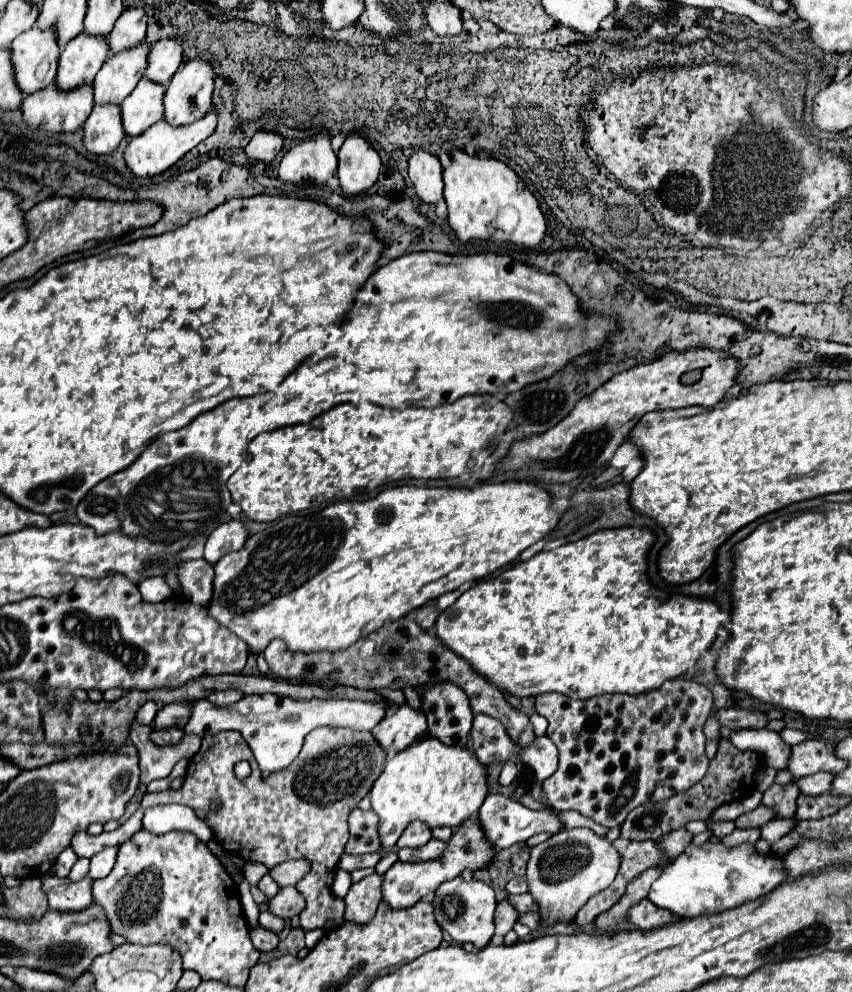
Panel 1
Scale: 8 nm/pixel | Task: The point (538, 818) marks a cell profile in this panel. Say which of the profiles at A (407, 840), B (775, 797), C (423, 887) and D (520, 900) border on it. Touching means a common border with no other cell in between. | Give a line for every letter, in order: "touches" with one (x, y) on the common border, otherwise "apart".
A: apart
B: apart
C: touches (484, 835)
D: apart

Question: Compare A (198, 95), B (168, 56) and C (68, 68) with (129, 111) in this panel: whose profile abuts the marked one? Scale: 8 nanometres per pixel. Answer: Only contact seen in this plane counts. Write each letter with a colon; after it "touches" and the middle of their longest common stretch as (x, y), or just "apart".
A: touches (162, 103)
B: touches (154, 81)
C: apart

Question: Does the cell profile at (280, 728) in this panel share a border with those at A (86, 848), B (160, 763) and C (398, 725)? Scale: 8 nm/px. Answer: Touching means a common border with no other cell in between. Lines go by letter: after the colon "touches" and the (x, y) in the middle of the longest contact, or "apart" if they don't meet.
A: touches (300, 749)
B: touches (194, 734)
C: touches (379, 721)

